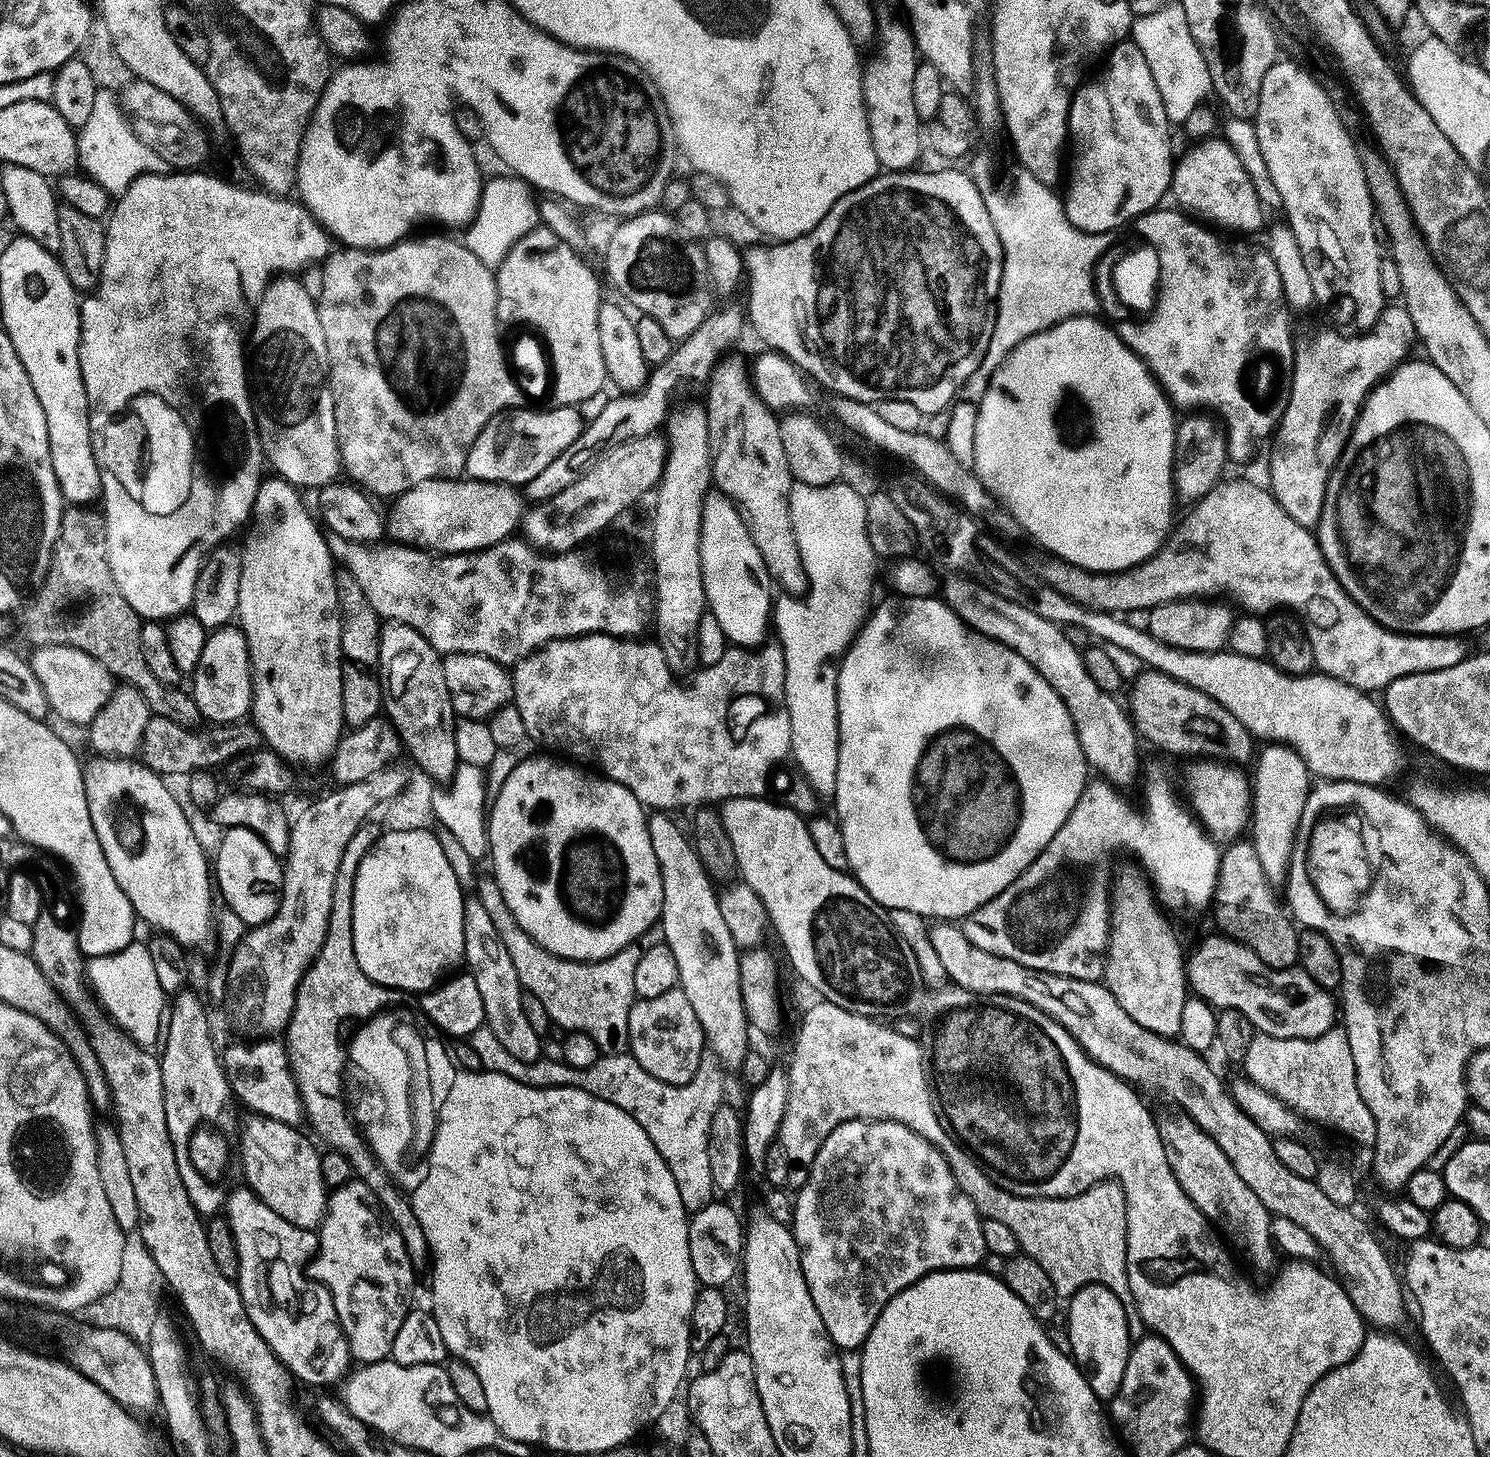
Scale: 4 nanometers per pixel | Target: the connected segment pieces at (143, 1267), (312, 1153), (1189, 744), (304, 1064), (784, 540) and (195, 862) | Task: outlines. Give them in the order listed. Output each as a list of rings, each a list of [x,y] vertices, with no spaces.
[[[139,1229],[125,1233],[121,1277],[118,1286],[110,1295],[103,1296],[96,1303],[85,1304],[70,1313],[70,1318],[79,1327],[114,1329],[146,1348],[152,1338],[153,1329],[162,1316],[158,1298],[158,1282],[162,1277],[160,1267],[154,1262],[145,1238]]]
[[[255,1114],[247,1118],[244,1133],[238,1136],[238,1152],[244,1155],[247,1187],[266,1206],[270,1206],[274,1214],[286,1218],[288,1225],[319,1229],[330,1199],[330,1189],[322,1174],[322,1152],[300,1133],[299,1127]]]
[[[1144,670],[1141,673],[1130,684],[1130,715],[1137,733],[1145,741],[1148,739],[1154,747],[1172,756],[1192,756],[1188,758],[1203,758],[1233,766],[1247,765],[1247,760],[1253,759],[1254,737],[1238,718],[1234,718],[1234,714],[1230,714],[1230,710],[1226,710],[1226,706],[1202,694],[1202,690],[1194,690],[1194,686],[1186,686],[1186,682],[1178,682],[1162,672]]]
[[[369,822],[361,826],[358,834],[350,838],[350,846],[346,846],[346,854],[338,870],[338,882],[334,882],[330,930],[316,961],[300,983],[296,1009],[286,1029],[286,1047],[288,1066],[296,1075],[296,1085],[304,1103],[307,1123],[312,1123],[313,1130],[329,1144],[327,1147],[331,1151],[341,1152],[346,1157],[355,1179],[374,1190],[388,1219],[398,1230],[398,1234],[402,1234],[413,1266],[417,1270],[424,1270],[424,1267],[429,1267],[430,1253],[426,1233],[422,1231],[422,1222],[418,1222],[418,1214],[414,1214],[414,1206],[404,1189],[393,1181],[380,1159],[372,1153],[363,1131],[352,1118],[346,1099],[348,1048],[346,1036],[345,1040],[343,1036],[344,1024],[365,1023],[377,1015],[376,1004],[392,1006],[398,999],[396,989],[375,984],[373,980],[366,978],[366,974],[362,974],[362,966],[358,966],[358,954],[354,954],[354,890],[358,882],[358,870],[362,870],[362,862],[368,857],[370,849],[380,841],[381,835],[382,829],[376,822]]]
[[[725,358],[717,364],[706,388],[710,438],[714,449],[712,479],[715,487],[738,509],[742,522],[746,522],[746,530],[750,530],[750,538],[754,538],[754,546],[758,546],[758,554],[762,554],[762,562],[766,562],[766,570],[772,575],[775,587],[779,591],[781,588],[784,591],[781,593],[789,597],[803,598],[808,595],[808,575],[802,566],[802,550],[798,550],[798,538],[792,525],[790,494],[794,489],[794,481],[790,462],[786,462],[786,450],[782,450],[780,420],[756,395],[746,364],[744,368],[742,361],[732,359]]]
[[[92,758],[84,764],[86,802],[90,806],[90,818],[102,842],[106,862],[122,886],[122,894],[130,898],[137,917],[144,920],[157,933],[174,939],[185,950],[204,948],[214,940],[214,876],[210,871],[210,856],[204,853],[188,816],[176,796],[167,788],[165,777],[145,768],[143,763],[128,758]]]

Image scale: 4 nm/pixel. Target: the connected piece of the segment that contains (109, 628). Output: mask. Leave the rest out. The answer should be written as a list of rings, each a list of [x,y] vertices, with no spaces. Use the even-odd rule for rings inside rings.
[[[72,506],[65,511],[60,540],[52,556],[52,565],[39,588],[36,609],[32,612],[32,636],[37,640],[37,645],[70,646],[74,650],[90,654],[90,658],[102,662],[102,666],[106,666],[106,670],[110,670],[110,674],[116,677],[117,681],[123,682],[127,687],[138,689],[142,698],[146,698],[153,716],[170,718],[170,722],[178,722],[178,726],[194,729],[199,729],[205,723],[204,716],[198,710],[198,702],[191,694],[187,691],[179,692],[179,687],[158,682],[150,666],[146,666],[146,658],[142,651],[144,624],[134,606],[126,602],[122,589],[118,587],[118,582],[114,578],[114,570],[110,570],[108,527],[103,511],[92,506]]]

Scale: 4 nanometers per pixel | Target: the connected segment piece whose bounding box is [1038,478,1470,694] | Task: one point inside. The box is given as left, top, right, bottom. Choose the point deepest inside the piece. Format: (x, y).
(1238, 542)

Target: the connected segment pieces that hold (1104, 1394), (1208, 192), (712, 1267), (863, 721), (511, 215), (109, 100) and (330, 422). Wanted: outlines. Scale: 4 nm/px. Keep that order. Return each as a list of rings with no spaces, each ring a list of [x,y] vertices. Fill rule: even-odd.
[[[1101,1284],[1086,1286],[1071,1297],[1069,1304],[1072,1305],[1066,1308],[1066,1329],[1073,1343],[1071,1357],[1088,1379],[1090,1390],[1094,1390],[1096,1397],[1101,1402],[1111,1402],[1122,1386],[1122,1378],[1132,1353],[1133,1342],[1127,1326],[1126,1310],[1119,1298]]]
[[[1211,138],[1201,143],[1197,143],[1180,163],[1177,163],[1173,171],[1172,179],[1172,196],[1178,200],[1177,204],[1185,213],[1200,219],[1203,223],[1212,225],[1217,229],[1224,228],[1234,232],[1244,232],[1246,234],[1254,234],[1265,229],[1264,215],[1266,210],[1260,203],[1260,195],[1256,190],[1255,184],[1249,178],[1248,172],[1245,170],[1244,163],[1241,162],[1240,155],[1235,147],[1230,143],[1226,143],[1219,138]]]
[[[713,1202],[702,1210],[691,1213],[688,1229],[690,1230],[690,1262],[694,1262],[694,1274],[697,1285],[707,1288],[727,1289],[732,1279],[739,1277],[744,1263],[745,1221],[728,1204]]]
[[[891,599],[886,601],[885,604],[880,604],[877,608],[875,605],[871,609],[870,615],[865,619],[858,635],[852,640],[851,647],[844,653],[838,664],[840,669],[840,677],[838,678],[840,749],[838,750],[838,782],[834,786],[837,812],[835,815],[838,817],[840,829],[844,831],[844,837],[846,838],[848,867],[854,873],[856,881],[868,891],[870,898],[874,898],[874,902],[878,902],[886,910],[910,910],[914,914],[923,916],[929,922],[963,922],[968,919],[970,914],[974,914],[982,906],[986,906],[994,898],[998,898],[1011,884],[1018,882],[1018,878],[1022,878],[1024,871],[1046,850],[1046,846],[1050,846],[1050,842],[1054,842],[1054,834],[1058,834],[1058,830],[1062,830],[1062,826],[1066,826],[1066,818],[1070,818],[1074,806],[1078,806],[1078,798],[1082,798],[1085,788],[1090,783],[1088,760],[1085,758],[1082,746],[1078,742],[1076,727],[1062,702],[1062,698],[1058,698],[1058,694],[1050,686],[1050,682],[1046,682],[1046,678],[1042,678],[1042,674],[1038,674],[1038,670],[1034,666],[1030,666],[1030,662],[1026,662],[1026,658],[1022,658],[1017,652],[1010,650],[1004,644],[997,644],[995,640],[987,640],[984,636],[979,636],[977,632],[972,631],[968,625],[960,621],[958,614],[950,611],[943,599]]]
[[[505,176],[488,180],[482,190],[476,217],[465,231],[464,243],[476,258],[488,268],[498,268],[510,249],[526,234],[533,231],[538,222],[538,208],[531,192],[519,179]]]
[[[97,91],[96,113],[90,118],[86,129],[88,135],[88,168],[87,175],[98,181],[109,197],[119,198],[130,190],[130,186],[139,176],[166,176],[170,169],[165,160],[158,158],[142,138],[132,129],[128,115],[124,113],[117,93],[110,91]]]
[[[296,278],[275,279],[264,291],[264,296],[258,302],[254,312],[254,324],[256,329],[250,332],[250,395],[252,398],[252,413],[256,415],[256,428],[260,432],[260,442],[264,446],[264,454],[267,463],[270,465],[277,477],[285,480],[294,487],[307,490],[319,490],[337,483],[342,476],[342,465],[340,462],[340,443],[336,433],[336,410],[332,407],[332,389],[330,387],[330,369],[328,367],[328,351],[326,350],[326,333],[322,331],[322,318],[317,301],[299,284]]]

